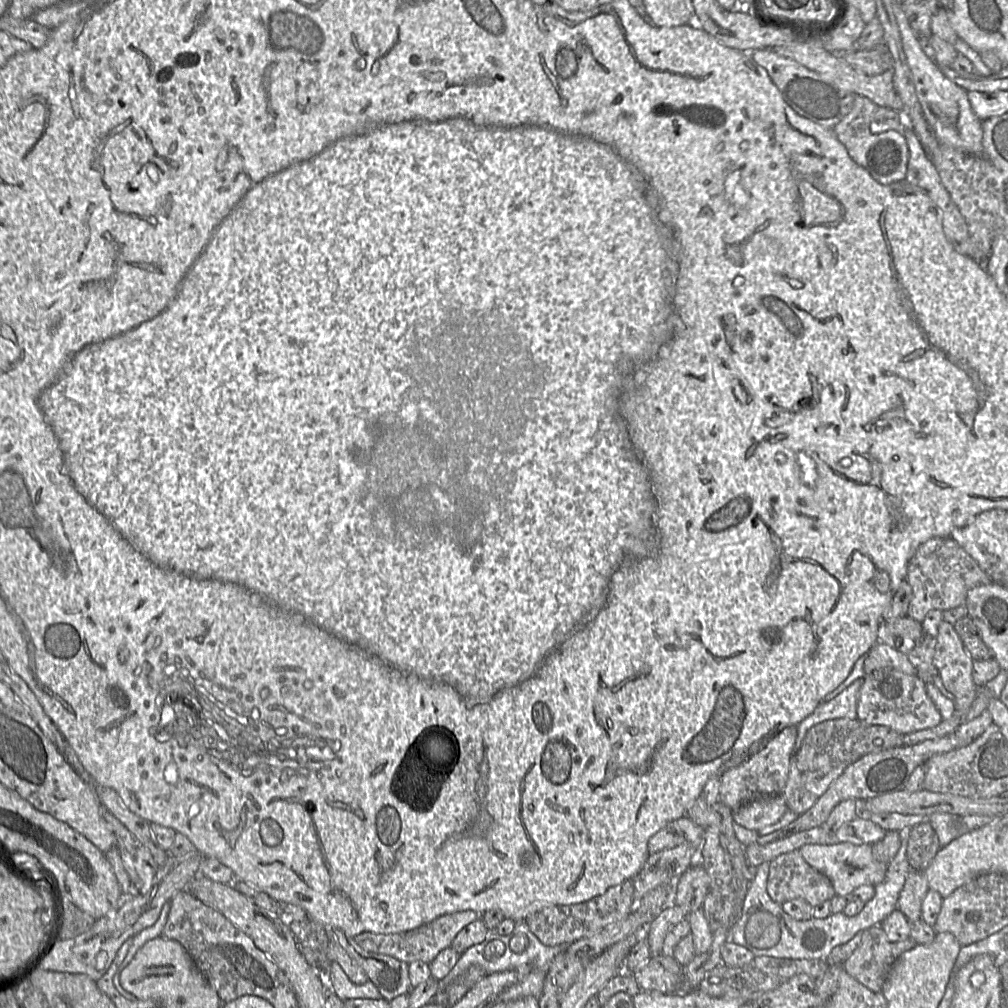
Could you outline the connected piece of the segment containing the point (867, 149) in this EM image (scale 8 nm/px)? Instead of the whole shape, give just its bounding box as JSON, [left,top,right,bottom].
[833,96,909,185]

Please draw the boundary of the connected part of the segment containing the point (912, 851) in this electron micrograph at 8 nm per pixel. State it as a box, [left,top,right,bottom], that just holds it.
[907,822,940,872]

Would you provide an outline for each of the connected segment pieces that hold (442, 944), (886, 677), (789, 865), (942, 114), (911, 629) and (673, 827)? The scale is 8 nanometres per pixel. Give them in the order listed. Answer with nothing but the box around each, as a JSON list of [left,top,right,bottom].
[[353,910,480,964],[856,668,943,735],[767,849,836,907],[894,4,983,154],[878,617,922,655],[648,816,705,855]]

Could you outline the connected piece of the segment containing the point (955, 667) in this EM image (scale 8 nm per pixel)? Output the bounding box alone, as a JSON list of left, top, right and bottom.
[933,620,980,723]

